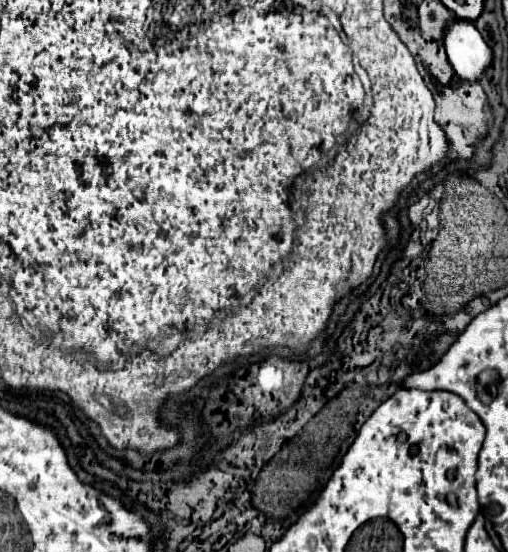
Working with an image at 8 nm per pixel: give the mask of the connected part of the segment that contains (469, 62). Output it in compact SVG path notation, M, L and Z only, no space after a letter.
M454 18L448 22L444 28L444 48L462 80L478 80L492 64L492 50L470 20Z

